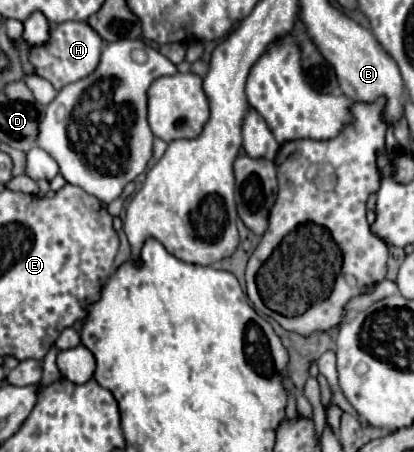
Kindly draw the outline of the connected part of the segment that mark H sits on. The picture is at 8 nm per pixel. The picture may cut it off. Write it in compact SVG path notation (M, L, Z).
M64 22L52 28L48 44L32 48L30 62L36 66L38 76L46 78L56 90L60 90L62 86L88 76L100 62L100 52L102 52L102 38L86 22Z

